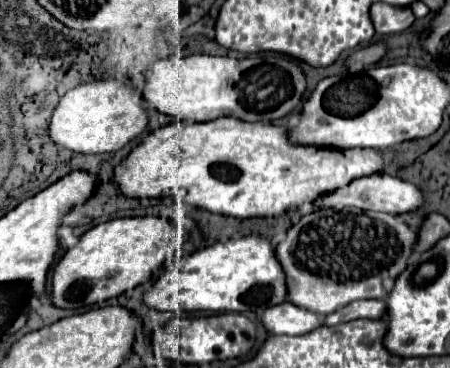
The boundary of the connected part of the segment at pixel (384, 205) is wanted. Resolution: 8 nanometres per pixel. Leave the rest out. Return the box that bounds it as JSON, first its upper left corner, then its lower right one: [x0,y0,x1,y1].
[298,175,424,215]

